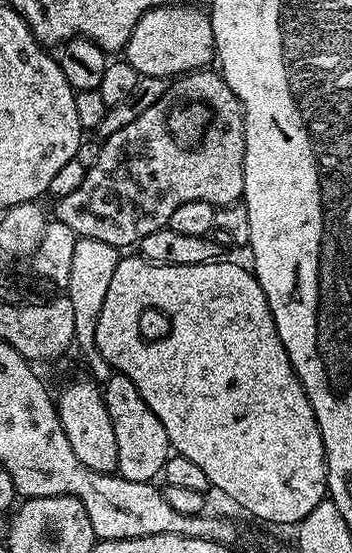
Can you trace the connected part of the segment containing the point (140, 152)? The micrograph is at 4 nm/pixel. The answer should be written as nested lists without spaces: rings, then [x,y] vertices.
[[[206,68],[174,79],[171,86],[172,93],[173,90],[177,94],[185,93],[186,99],[194,103],[205,103],[214,112],[213,118],[221,122],[219,128],[205,131],[203,141],[207,144],[207,149],[199,152],[195,146],[187,147],[175,139],[168,123],[171,104],[168,104],[168,99],[161,99],[147,108],[133,123],[127,124],[101,142],[99,159],[86,169],[83,184],[75,188],[71,196],[56,199],[56,221],[67,224],[67,228],[71,228],[82,238],[94,238],[124,248],[132,242],[133,245],[140,243],[143,236],[164,229],[172,213],[187,200],[203,199],[206,202],[209,198],[221,198],[221,194],[217,194],[217,182],[221,184],[225,182],[225,178],[245,178],[245,132],[237,133],[237,127],[245,128],[244,114],[241,102],[231,92],[225,78],[218,71]]]

